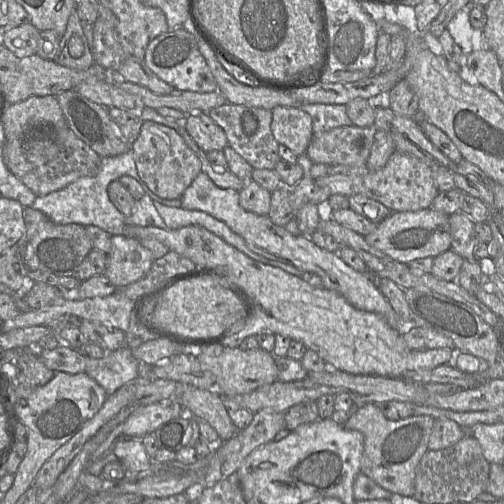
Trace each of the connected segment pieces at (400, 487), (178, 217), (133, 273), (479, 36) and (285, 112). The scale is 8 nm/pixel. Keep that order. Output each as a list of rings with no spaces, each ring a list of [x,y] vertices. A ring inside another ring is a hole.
[[[367,403],[355,407],[342,423],[348,430],[357,430],[364,436],[361,473],[392,494],[411,497],[415,491],[416,469],[422,456],[428,451],[428,440],[435,419],[429,415],[412,415],[392,421],[387,419],[378,404]]]
[[[153,201],[153,203],[169,229],[178,229],[190,225],[204,227],[231,246],[237,248],[249,258],[266,265],[278,267],[294,276],[302,277],[303,272],[298,268],[280,261],[270,260],[250,250],[241,236],[234,233],[223,221],[214,218],[206,212],[169,207],[157,201]]]
[[[113,235],[104,274],[117,288],[123,288],[143,278],[154,260],[152,252],[138,239]]]
[[[468,2],[454,15],[446,26],[446,30],[461,48],[464,56],[469,55],[473,51],[488,49],[485,47],[483,29],[473,28],[469,20],[469,12],[474,6],[476,5]]]
[[[277,106],[271,110],[271,131],[278,144],[289,148],[297,157],[305,154],[313,137],[312,119],[298,107]]]

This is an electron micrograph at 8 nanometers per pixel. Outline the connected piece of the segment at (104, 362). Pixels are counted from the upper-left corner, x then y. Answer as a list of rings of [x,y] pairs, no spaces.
[[[128,346],[116,351],[106,351],[105,356],[100,359],[88,355],[84,357],[85,372],[106,391],[107,395],[138,378],[139,361],[135,359],[132,349]]]

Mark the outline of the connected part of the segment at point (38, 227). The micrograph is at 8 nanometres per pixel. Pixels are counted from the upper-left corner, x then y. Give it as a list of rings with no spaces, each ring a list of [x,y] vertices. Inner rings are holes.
[[[31,206],[23,209],[27,243],[25,261],[31,270],[57,276],[75,276],[78,266],[93,249],[86,227],[80,224],[56,224],[43,212]]]

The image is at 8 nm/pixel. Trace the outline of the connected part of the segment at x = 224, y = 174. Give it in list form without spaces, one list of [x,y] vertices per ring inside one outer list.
[[[181,124],[181,126],[179,127],[179,131],[177,132],[183,138],[186,145],[198,157],[201,163],[201,171],[208,175],[215,185],[217,185],[220,188],[231,188],[240,192],[240,190],[245,185],[246,181],[243,181],[228,169],[212,165],[206,156],[206,152],[204,152],[194,142],[194,140],[183,127],[183,124]]]

